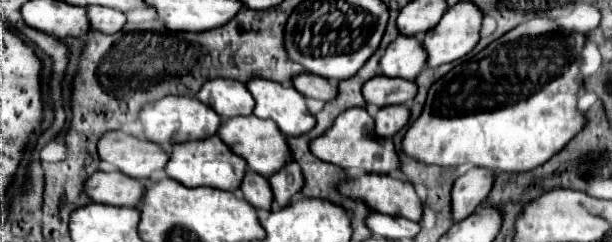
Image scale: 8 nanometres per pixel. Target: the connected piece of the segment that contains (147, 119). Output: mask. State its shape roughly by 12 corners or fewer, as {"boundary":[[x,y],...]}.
{"boundary":[[189,96],[143,106],[145,138],[163,148],[217,134],[219,114]]}

